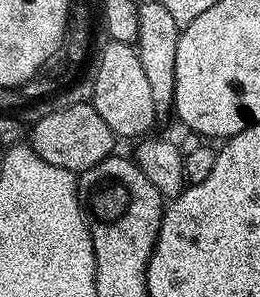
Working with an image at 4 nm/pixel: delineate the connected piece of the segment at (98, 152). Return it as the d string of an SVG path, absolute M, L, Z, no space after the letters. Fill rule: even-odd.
M85 102L62 108L59 112L52 112L33 124L28 131L27 142L38 156L47 160L47 164L55 164L55 168L82 172L114 153L115 136L111 128L107 128L103 116L99 116L99 112L95 112L95 108Z

